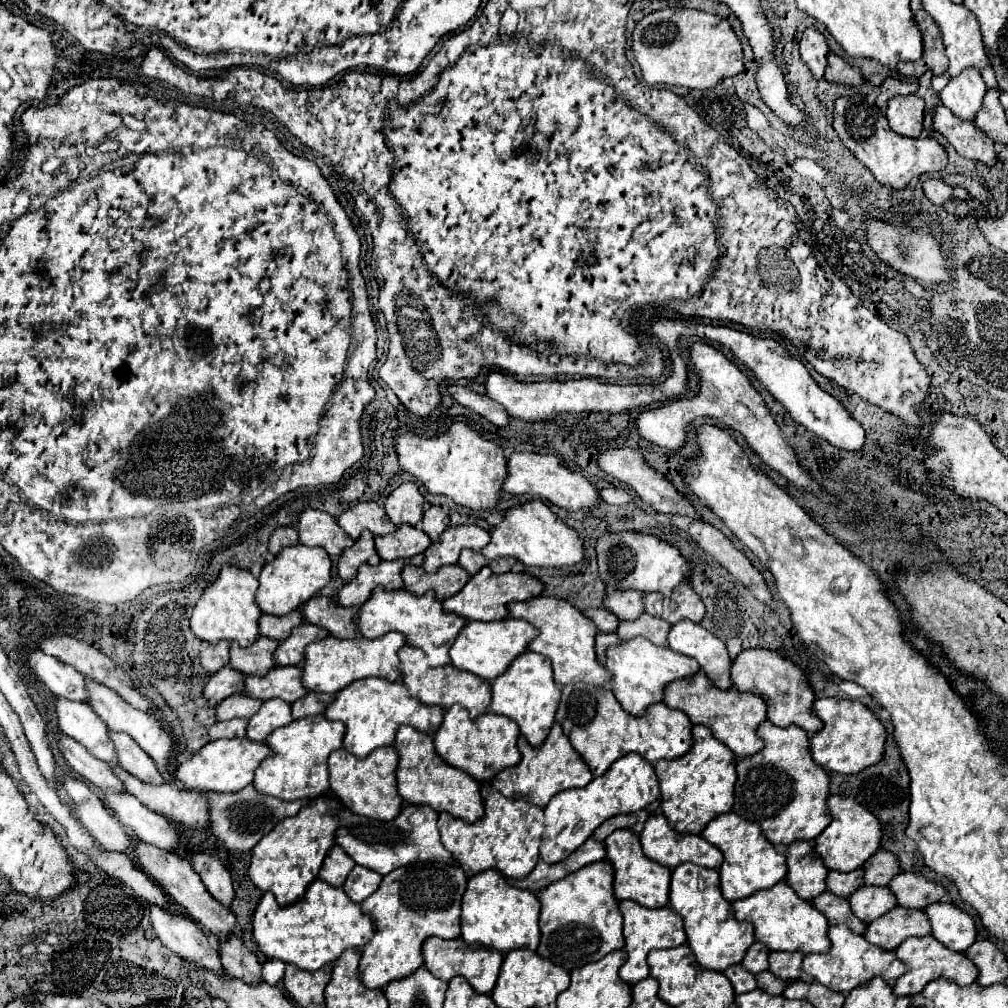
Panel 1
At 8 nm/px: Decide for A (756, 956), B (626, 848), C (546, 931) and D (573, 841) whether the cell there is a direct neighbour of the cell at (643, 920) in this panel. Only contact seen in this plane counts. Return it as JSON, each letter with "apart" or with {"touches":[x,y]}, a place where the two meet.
{"A":"apart","B":{"touches":[642,905]},"C":{"touches":[622,924]},"D":"apart"}

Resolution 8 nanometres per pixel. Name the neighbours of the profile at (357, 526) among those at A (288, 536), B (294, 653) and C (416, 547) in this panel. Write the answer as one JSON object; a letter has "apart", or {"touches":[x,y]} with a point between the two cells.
{"A":"apart","B":"apart","C":{"touches":[387,534]}}

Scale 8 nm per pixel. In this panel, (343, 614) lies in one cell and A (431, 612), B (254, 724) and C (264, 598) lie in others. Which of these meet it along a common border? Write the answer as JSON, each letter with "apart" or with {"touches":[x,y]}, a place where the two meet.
{"A":{"touches":[354,623]},"B":"apart","C":{"touches":[306,601]}}

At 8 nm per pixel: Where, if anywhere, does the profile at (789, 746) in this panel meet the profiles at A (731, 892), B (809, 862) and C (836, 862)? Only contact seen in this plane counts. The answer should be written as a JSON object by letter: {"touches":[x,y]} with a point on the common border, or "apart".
{"A":{"touches":[757,825]},"B":{"touches":[799,839]},"C":{"touches":[829,815]}}

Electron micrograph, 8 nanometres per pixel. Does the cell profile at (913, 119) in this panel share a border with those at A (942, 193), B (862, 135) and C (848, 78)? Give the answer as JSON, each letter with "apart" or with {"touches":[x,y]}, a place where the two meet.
{"A":"apart","B":{"touches":[895,132]},"C":"apart"}

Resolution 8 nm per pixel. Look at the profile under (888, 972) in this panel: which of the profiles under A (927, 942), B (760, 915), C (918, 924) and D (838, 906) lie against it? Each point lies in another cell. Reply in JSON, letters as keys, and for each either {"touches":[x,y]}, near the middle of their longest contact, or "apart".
{"A":{"touches":[903,963]},"B":{"touches":[829,943]},"C":{"touches":[876,945]},"D":{"touches":[847,927]}}

